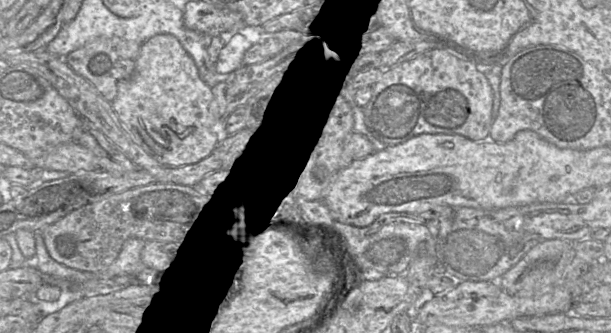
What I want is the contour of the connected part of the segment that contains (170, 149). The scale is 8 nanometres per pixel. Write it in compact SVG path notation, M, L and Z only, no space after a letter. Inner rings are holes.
M156 35L142 44L134 72L130 78L119 82L117 96L112 102L112 107L132 139L158 163L166 167L179 168L204 160L209 157L219 145L221 137L225 137L225 124L222 124L222 120L218 119L218 105L212 89L201 79L199 71L190 55L180 42L171 35Z

